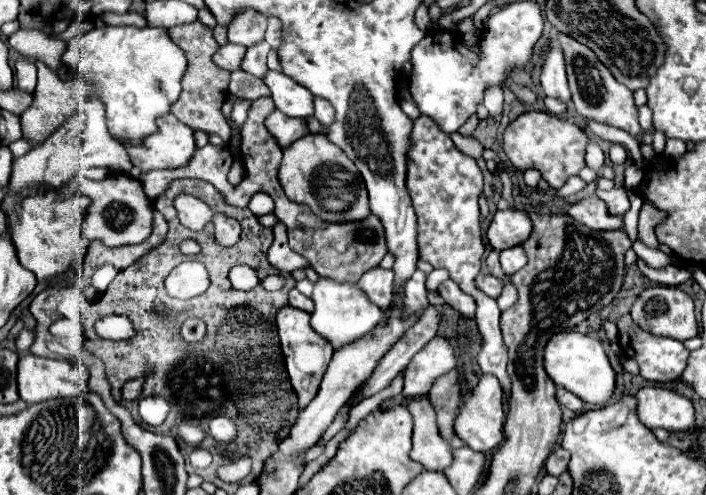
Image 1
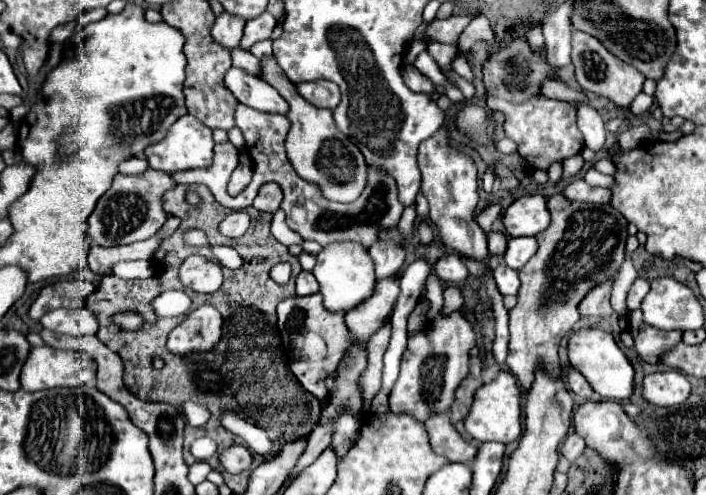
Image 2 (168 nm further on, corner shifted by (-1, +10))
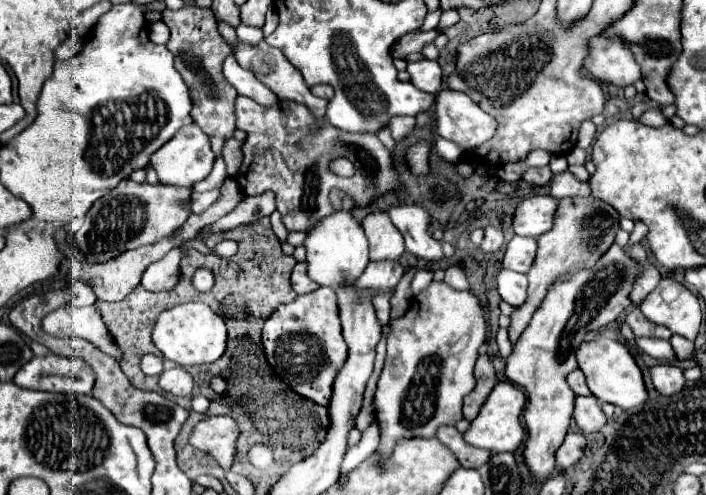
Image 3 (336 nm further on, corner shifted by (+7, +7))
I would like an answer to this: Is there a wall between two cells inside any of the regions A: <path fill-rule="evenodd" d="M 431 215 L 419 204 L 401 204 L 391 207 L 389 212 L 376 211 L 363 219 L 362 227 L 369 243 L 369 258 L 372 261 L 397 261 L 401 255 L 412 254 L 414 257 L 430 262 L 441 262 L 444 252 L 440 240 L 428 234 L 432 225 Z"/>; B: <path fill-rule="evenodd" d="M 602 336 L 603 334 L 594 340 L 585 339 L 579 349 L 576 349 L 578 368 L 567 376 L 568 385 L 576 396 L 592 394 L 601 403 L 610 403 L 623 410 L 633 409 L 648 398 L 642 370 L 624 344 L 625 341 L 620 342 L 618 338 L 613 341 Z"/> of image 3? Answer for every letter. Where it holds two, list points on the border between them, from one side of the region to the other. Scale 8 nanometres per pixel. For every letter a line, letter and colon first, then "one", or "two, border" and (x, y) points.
A: two, border (389, 212), (390, 220), (402, 236), (406, 252)
B: two, border (577, 368), (582, 371), (586, 385), (591, 393)

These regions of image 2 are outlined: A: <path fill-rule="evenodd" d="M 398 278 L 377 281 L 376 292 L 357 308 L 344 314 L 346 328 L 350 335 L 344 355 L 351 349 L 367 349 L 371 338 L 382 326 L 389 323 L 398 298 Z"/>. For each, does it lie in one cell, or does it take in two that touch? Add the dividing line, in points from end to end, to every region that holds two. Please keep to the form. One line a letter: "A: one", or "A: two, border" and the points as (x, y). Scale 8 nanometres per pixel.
A: one

